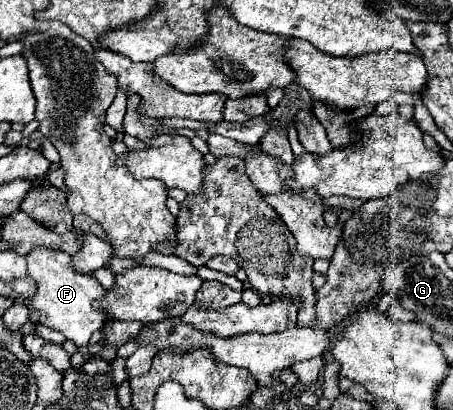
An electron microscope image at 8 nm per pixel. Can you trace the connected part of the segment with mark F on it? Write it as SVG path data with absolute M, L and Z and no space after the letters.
M33 247L27 259L27 275L37 281L37 293L31 299L31 307L39 311L39 323L61 331L69 341L73 341L79 351L87 351L89 337L105 325L105 313L93 309L91 301L101 299L105 289L89 275L81 275L71 269L71 255L49 251L45 247Z

